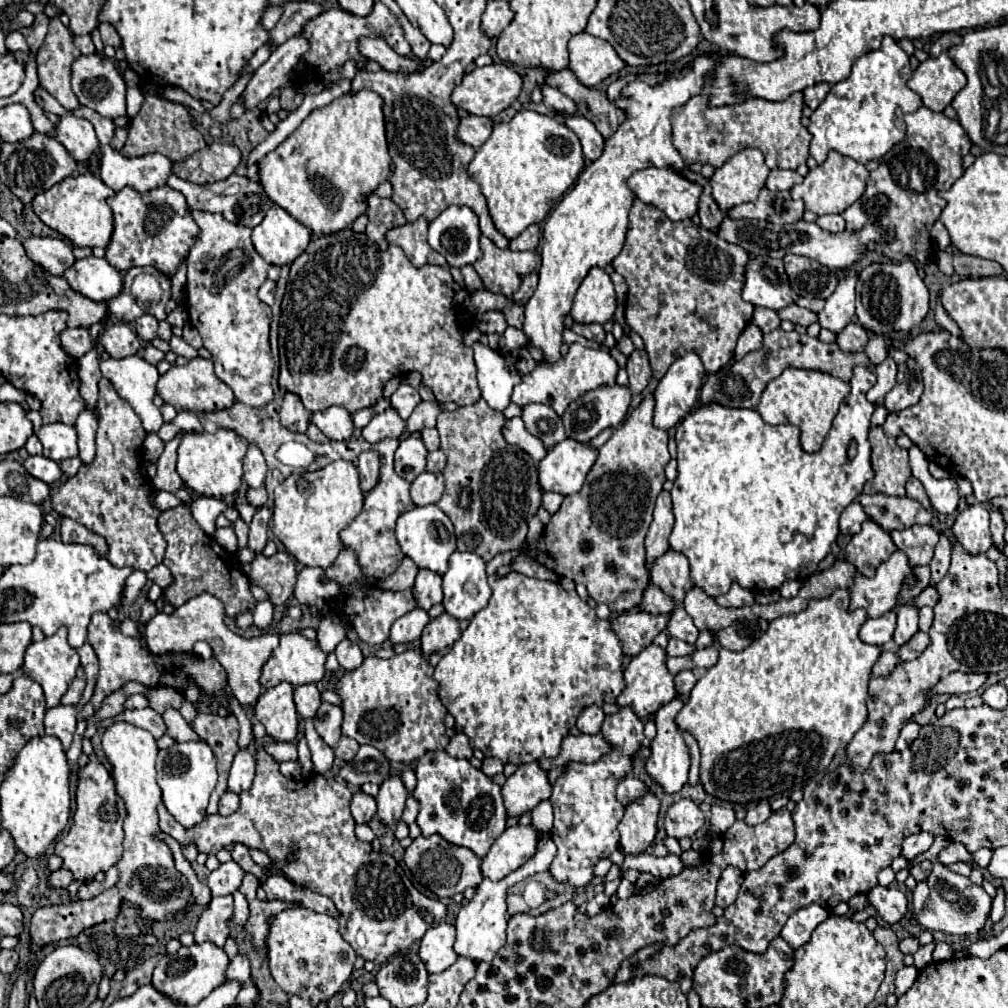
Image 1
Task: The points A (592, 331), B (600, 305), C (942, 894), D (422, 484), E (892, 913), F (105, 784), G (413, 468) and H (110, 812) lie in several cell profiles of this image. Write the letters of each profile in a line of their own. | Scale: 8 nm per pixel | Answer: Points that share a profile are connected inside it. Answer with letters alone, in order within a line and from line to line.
A
B
C
D
E
F H
G

